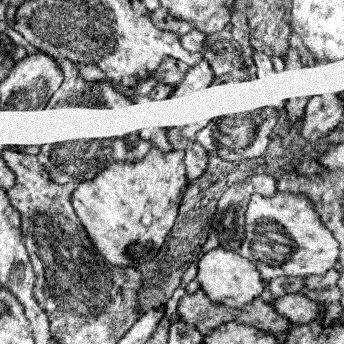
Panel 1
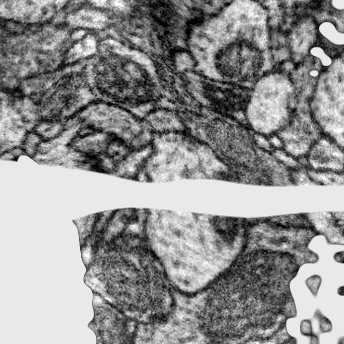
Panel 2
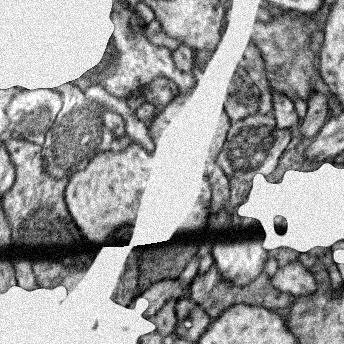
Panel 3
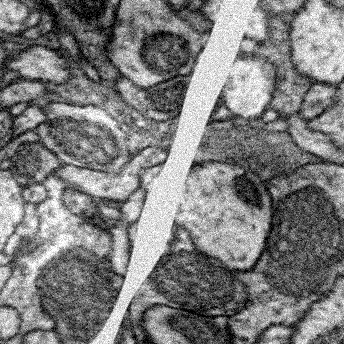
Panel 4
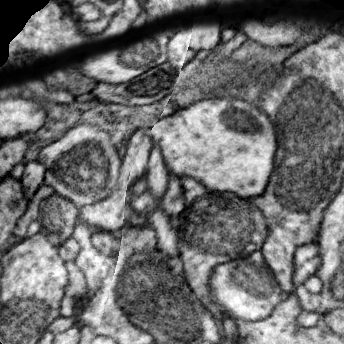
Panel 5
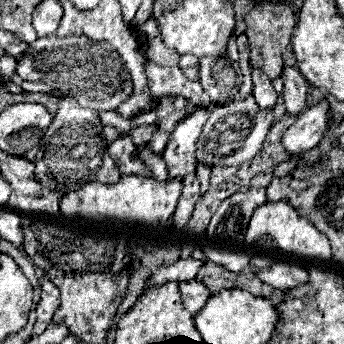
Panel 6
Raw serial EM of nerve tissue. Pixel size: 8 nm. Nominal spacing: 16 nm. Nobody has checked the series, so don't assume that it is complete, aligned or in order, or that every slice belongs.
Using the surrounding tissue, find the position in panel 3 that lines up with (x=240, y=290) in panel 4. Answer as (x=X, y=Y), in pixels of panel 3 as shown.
(x=55, y=172)

